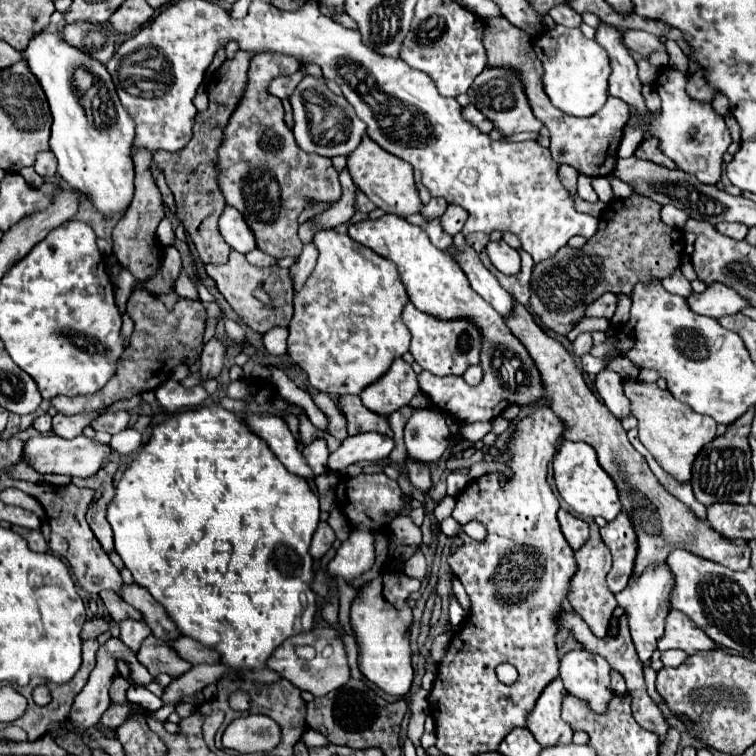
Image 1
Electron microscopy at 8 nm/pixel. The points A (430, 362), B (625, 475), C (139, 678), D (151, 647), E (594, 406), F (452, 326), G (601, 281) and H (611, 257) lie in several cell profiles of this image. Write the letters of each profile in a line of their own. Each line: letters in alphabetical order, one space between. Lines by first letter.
A F
B E
C
D
G H

